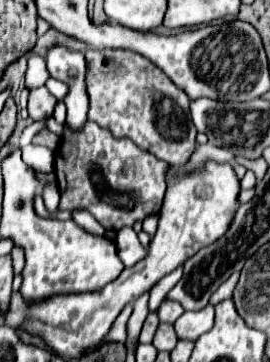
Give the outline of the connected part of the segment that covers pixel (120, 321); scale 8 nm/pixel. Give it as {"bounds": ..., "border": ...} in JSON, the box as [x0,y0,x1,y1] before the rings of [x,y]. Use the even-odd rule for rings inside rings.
{"bounds":[101,304,133,344],"border":[[[127,304],[101,344],[105,344],[105,342],[125,342],[125,324],[127,324],[127,318],[131,316],[131,312],[133,312],[133,306]]]}

